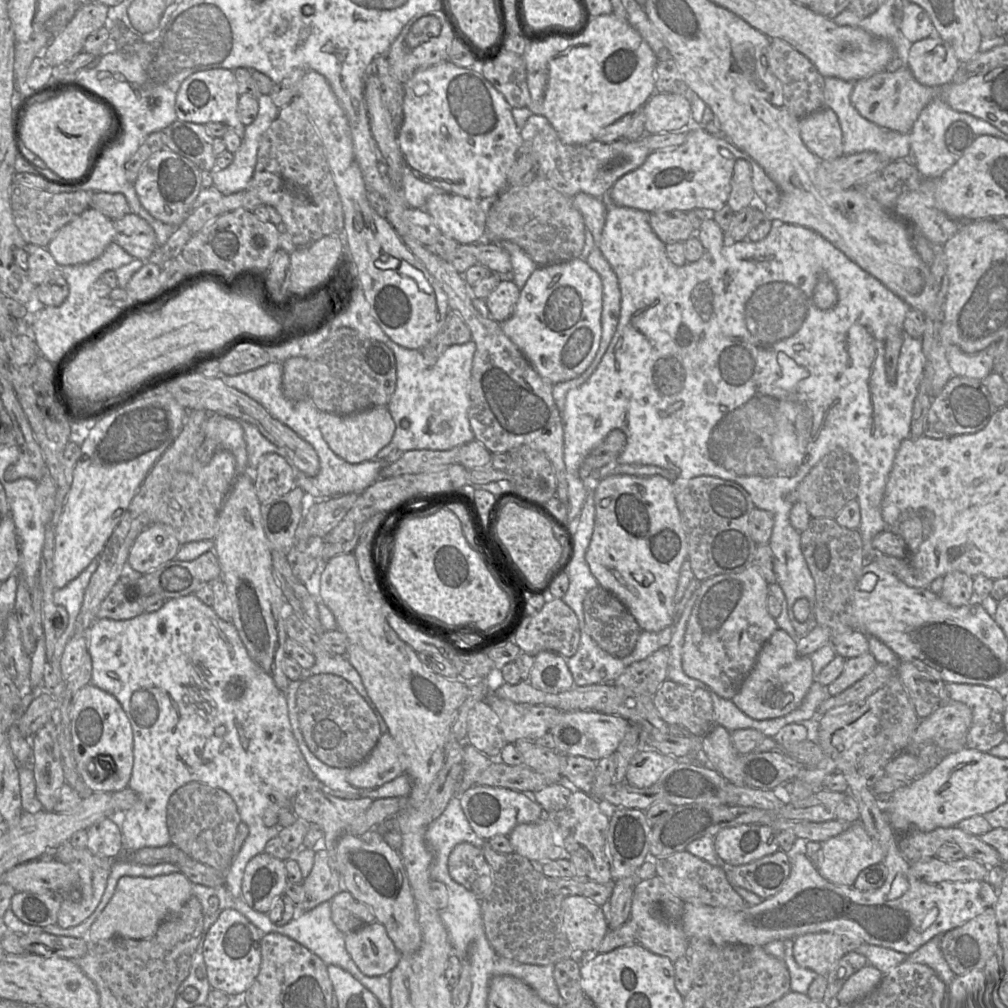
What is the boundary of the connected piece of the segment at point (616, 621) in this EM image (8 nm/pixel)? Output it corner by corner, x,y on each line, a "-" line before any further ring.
598,585
585,596
583,611
586,631
599,647
617,658
624,658
633,652
642,629
615,595

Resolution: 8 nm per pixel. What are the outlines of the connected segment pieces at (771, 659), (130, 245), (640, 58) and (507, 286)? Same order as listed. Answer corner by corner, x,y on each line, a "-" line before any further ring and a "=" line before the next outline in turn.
778,628
759,652
754,666
731,701
752,719
778,718
801,705
813,682
816,678
810,657
799,655
797,644
787,632
=
133,213
113,221
114,242
134,259
148,261
157,254
157,238
149,223
=
614,13
592,17
586,31
576,38
527,43
522,57
530,92
528,108
546,117
565,144
597,140
604,128
643,108
656,92
658,59
641,35
=
500,281
498,286
485,299
490,317
498,323
507,320
514,312
520,291
521,289
513,281

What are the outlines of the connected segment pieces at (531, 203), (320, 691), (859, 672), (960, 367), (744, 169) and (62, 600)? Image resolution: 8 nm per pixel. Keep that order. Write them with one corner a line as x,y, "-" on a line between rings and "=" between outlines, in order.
536,177
531,183
519,187
507,187
492,201
487,208
486,235
484,240
508,240
517,244
538,266
548,266
579,258
585,244
586,226
581,213
568,197
553,187
543,178
=
317,674
301,681
296,693
297,718
303,739
322,763
350,769
362,762
376,746
381,732
365,700
346,680
333,674
=
870,653
846,659
840,676
827,687
829,696
836,696
870,673
878,662
=
993,343
974,354
967,354
958,346
950,345
946,350
946,358
955,376
983,381
993,372
996,345
997,343
=
742,159
735,162
731,191
726,204
737,213
748,206
756,205
749,164
=
98,558
92,562
71,582
61,589
56,589
53,601
56,605
63,606
68,613
68,623
65,631
56,642
51,668
57,679
60,675
60,658
68,640
75,634
75,623
81,610
85,590
89,584
92,574
98,567

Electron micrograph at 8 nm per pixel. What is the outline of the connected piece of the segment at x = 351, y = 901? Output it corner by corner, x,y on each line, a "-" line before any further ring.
347,890
337,893
330,902
331,919
344,934
355,931
376,921
372,910
358,902

